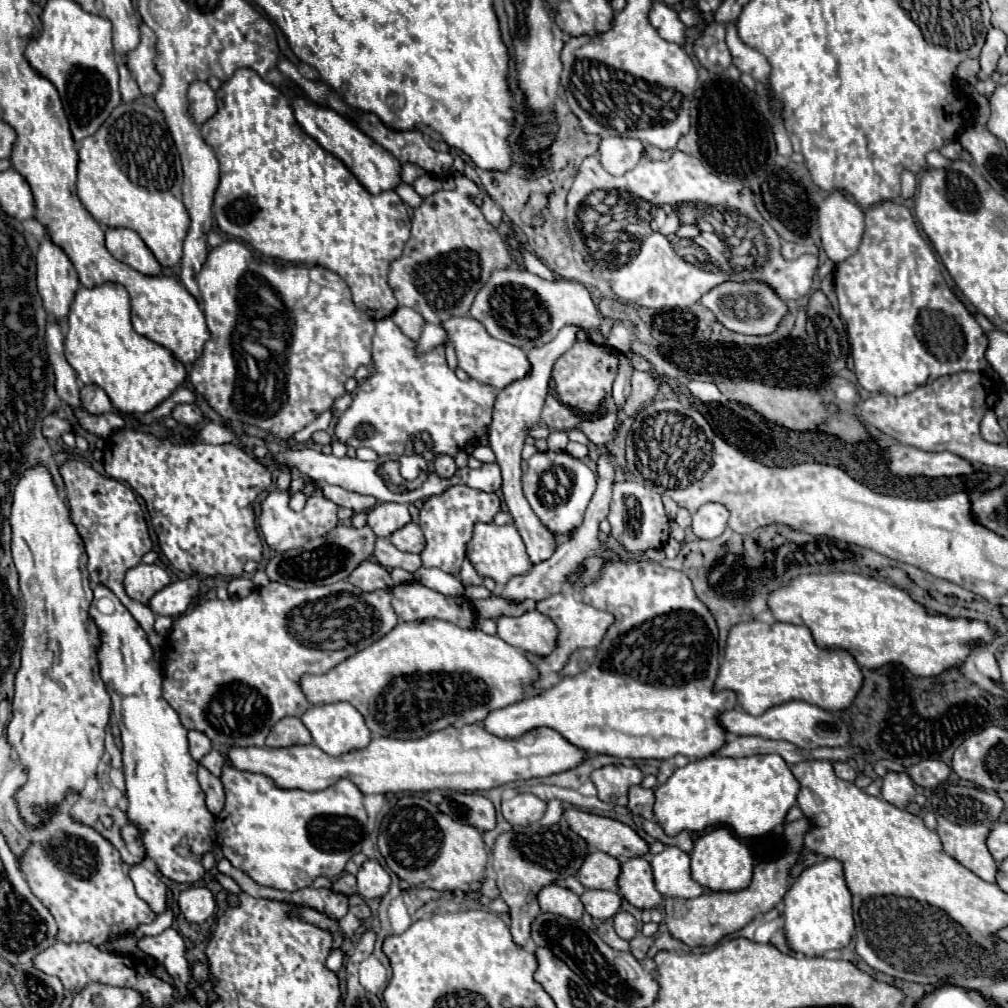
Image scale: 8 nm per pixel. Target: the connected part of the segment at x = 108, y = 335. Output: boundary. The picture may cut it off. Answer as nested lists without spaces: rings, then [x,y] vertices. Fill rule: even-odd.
[[[103,283],[97,287],[79,287],[73,299],[73,305],[67,315],[67,335],[65,335],[65,357],[69,365],[77,371],[79,379],[85,385],[99,385],[111,399],[113,407],[121,413],[149,413],[165,397],[171,397],[173,391],[185,381],[187,373],[181,361],[177,361],[165,347],[149,341],[147,337],[135,333],[131,325],[131,305],[129,293],[121,283]]]

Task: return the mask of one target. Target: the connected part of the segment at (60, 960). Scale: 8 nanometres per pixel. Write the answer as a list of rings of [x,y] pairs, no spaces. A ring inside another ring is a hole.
[[[55,943],[49,949],[37,953],[37,957],[33,957],[33,967],[43,973],[59,977],[63,981],[67,993],[79,993],[85,985],[99,981],[99,983],[107,983],[107,985],[115,985],[115,987],[133,987],[133,989],[141,991],[145,995],[145,999],[149,1001],[149,1005],[153,1005],[153,1007],[163,1007],[163,1005],[175,1003],[175,989],[169,983],[149,975],[147,967],[143,967],[141,963],[133,963],[129,957],[99,951],[97,947],[93,947],[89,943]]]

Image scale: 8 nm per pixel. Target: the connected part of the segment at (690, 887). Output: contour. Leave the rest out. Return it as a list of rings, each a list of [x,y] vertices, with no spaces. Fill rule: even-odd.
[[[665,847],[653,855],[651,867],[655,887],[663,897],[691,899],[705,893],[705,889],[691,879],[689,855],[677,847]]]

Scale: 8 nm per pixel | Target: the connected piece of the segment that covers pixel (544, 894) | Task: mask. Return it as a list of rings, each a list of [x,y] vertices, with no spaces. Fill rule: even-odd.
[[[547,885],[537,893],[537,901],[543,913],[555,913],[567,919],[581,919],[583,905],[579,895],[559,885]]]

